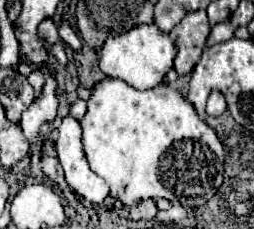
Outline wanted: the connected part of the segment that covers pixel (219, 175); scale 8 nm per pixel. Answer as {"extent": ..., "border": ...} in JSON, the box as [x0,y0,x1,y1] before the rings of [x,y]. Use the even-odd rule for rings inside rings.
{"extent":[81,78,225,208],"border":[[[105,78],[93,86],[93,94],[87,100],[87,114],[81,120],[83,126],[83,148],[89,166],[95,174],[105,178],[111,188],[111,196],[127,206],[143,200],[167,198],[179,202],[185,208],[197,208],[205,204],[223,182],[223,160],[225,152],[209,128],[195,112],[195,108],[171,86],[159,84],[151,90],[135,90],[119,78]]]}

